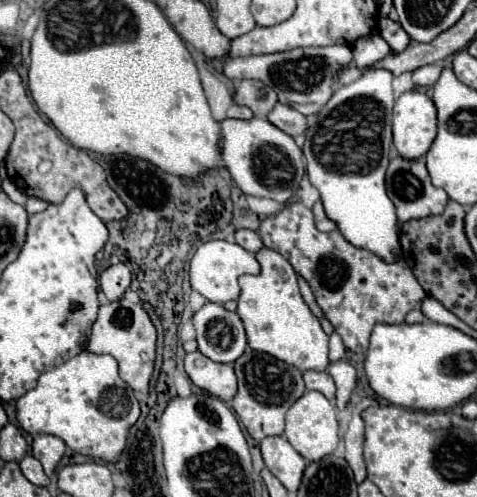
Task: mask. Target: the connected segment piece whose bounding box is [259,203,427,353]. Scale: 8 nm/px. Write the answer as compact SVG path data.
M291 203L281 213L263 219L263 223L259 227L259 235L261 235L261 241L263 241L265 247L281 253L291 263L295 273L301 275L309 283L319 307L323 309L325 317L333 325L335 333L339 333L345 347L349 351L353 351L353 353L367 353L369 335L371 335L371 331L373 331L373 327L377 323L401 325L405 315L411 309L419 307L423 297L427 297L427 293L415 281L415 275L411 273L411 269L409 269L409 265L405 261L385 263L377 255L373 255L373 253L369 253L365 249L353 247L349 241L345 241L345 237L337 229L333 229L329 233L317 231L317 227L313 223L313 213L303 203Z

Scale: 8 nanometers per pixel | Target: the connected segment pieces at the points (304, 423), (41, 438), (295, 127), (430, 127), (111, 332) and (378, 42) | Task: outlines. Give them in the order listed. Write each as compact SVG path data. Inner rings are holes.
M305 391L293 407L287 411L285 417L285 437L287 441L307 459L307 461L319 461L319 457L325 457L327 453L333 453L339 443L339 423L335 415L335 405L327 401L327 397L319 391Z
M37 435L31 445L31 453L41 461L47 475L51 475L65 453L65 443L55 435Z
M277 103L275 109L267 115L267 119L291 137L297 137L297 135L305 133L305 129L307 129L307 117L283 103Z
M409 91L395 101L393 143L401 157L421 159L437 135L437 109L427 93Z
M121 297L117 301L99 307L99 317L93 323L93 331L87 341L87 351L115 357L115 361L119 363L119 377L133 391L147 395L149 379L153 373L153 361L155 361L155 339L157 331L143 305L139 301L129 301L127 297Z
M379 33L361 37L353 45L353 57L355 57L355 63L359 69L367 69L367 67L375 65L377 61L385 59L389 53L391 53L391 47L387 45L387 41L383 37L379 37Z

